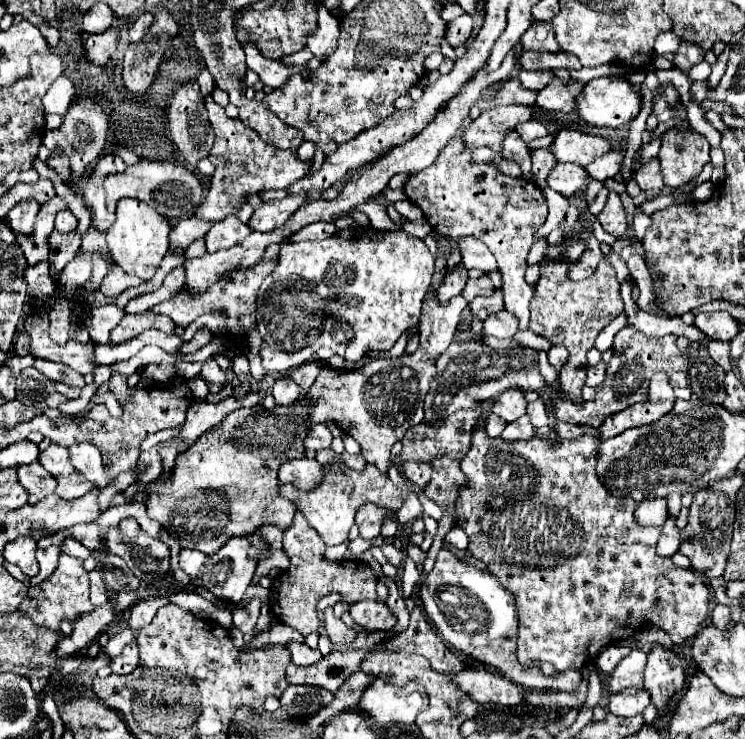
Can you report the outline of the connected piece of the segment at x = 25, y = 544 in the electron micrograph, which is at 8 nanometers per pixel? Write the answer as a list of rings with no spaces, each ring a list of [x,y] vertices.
[[[17,538],[15,542],[9,542],[3,550],[3,558],[11,564],[17,564],[23,574],[35,576],[39,572],[39,564],[35,560],[37,542],[33,538]]]

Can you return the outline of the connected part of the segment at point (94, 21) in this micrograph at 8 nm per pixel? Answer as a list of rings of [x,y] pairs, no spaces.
[[[97,4],[93,6],[89,12],[85,12],[83,16],[83,30],[87,30],[89,34],[97,34],[97,32],[105,32],[113,22],[113,12],[107,4]]]

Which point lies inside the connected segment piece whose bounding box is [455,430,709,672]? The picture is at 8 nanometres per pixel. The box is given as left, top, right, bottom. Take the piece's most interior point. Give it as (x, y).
(585, 575)

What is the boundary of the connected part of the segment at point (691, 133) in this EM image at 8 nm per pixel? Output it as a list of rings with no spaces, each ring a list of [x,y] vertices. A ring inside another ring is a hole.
[[[671,128],[663,132],[661,150],[657,156],[663,170],[663,182],[677,188],[697,178],[703,166],[709,162],[709,150],[711,146],[707,138],[693,128]]]

